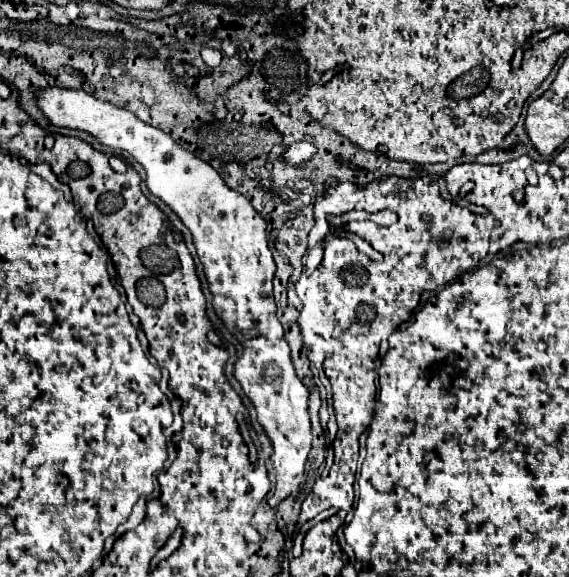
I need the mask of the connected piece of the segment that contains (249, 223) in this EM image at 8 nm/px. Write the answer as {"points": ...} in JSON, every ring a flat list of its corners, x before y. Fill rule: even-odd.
{"points":[[66,88,40,92,38,106,54,126,90,132,104,146,132,154,146,168,148,190,164,200,190,228,214,294,214,310,244,346,244,356,234,364,234,376,242,384,246,396,254,402,258,422,264,426,274,446,272,462,276,468,276,492,268,504,276,506,304,482,304,464,307,463,313,437,308,418,308,388,294,372,290,346,286,344,282,324,276,318,276,304,272,296,276,266,264,234,264,218,240,192,228,188,222,176,208,162,180,148,170,134,144,124,126,108,116,108,86,94,84,90]]}

